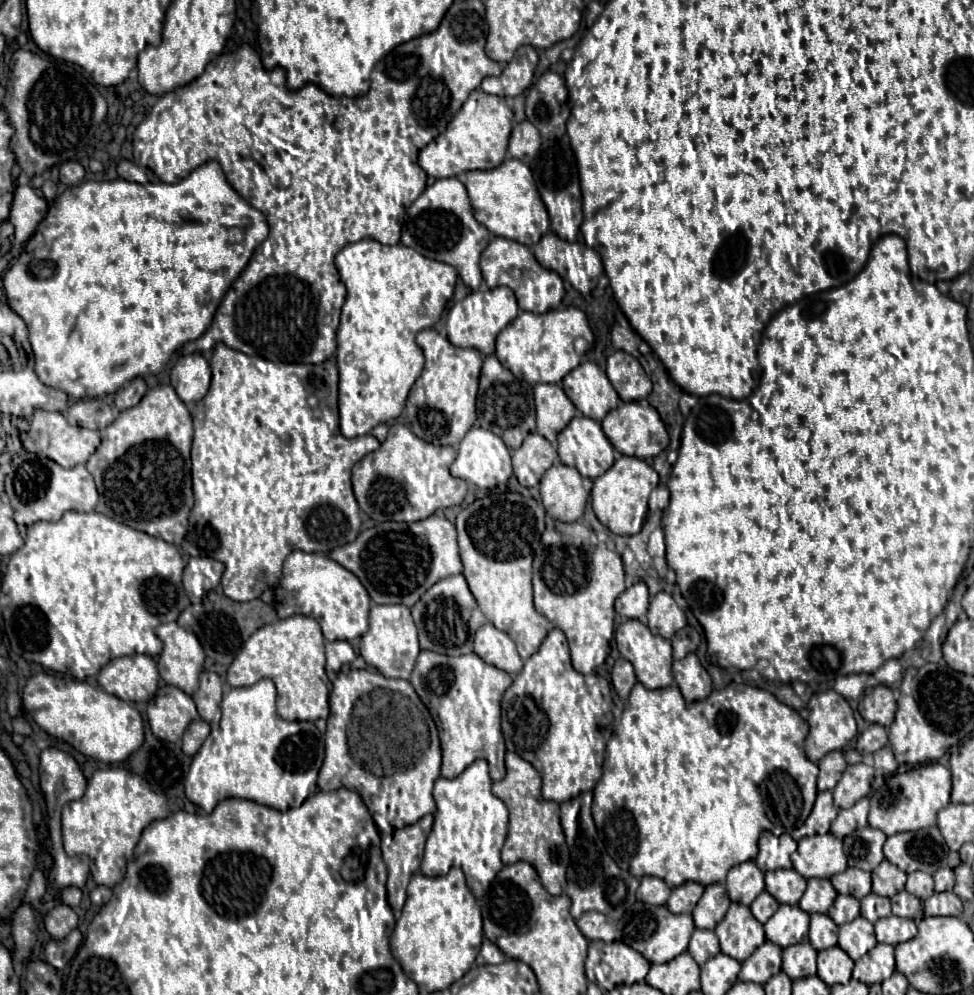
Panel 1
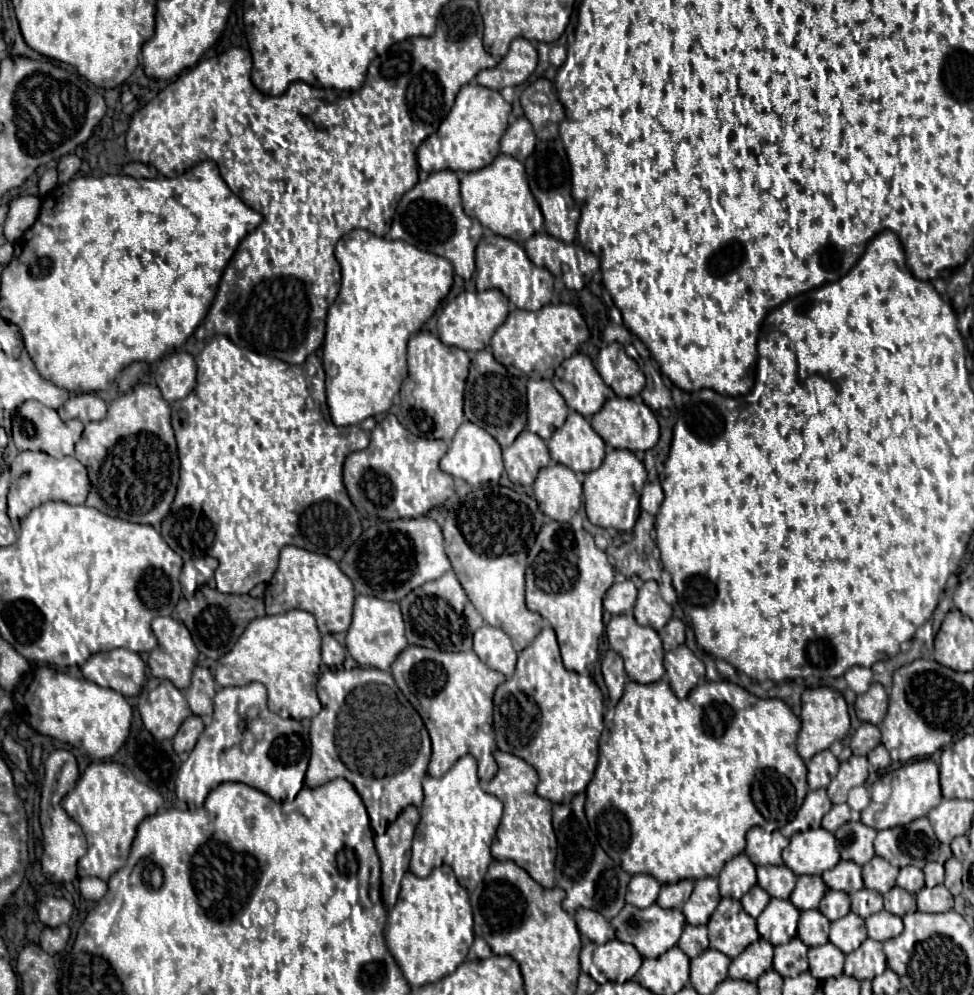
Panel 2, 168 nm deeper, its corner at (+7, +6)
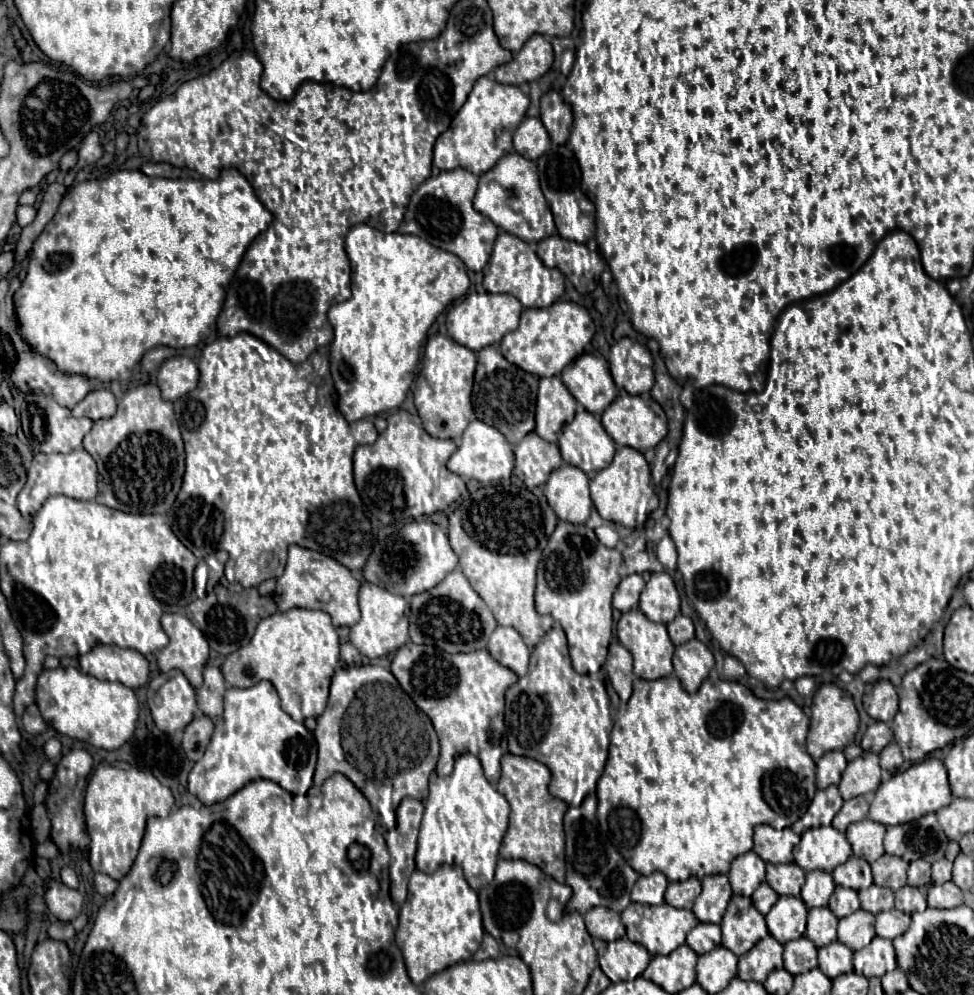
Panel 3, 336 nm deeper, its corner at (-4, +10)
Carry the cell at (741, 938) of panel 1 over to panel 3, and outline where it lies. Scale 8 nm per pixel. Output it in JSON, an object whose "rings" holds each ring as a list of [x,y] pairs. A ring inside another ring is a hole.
{"rings":[[[733,896],[725,918],[721,922],[723,942],[721,946],[729,948],[735,956],[749,952],[761,938],[769,934],[763,914],[753,906],[751,898]]]}

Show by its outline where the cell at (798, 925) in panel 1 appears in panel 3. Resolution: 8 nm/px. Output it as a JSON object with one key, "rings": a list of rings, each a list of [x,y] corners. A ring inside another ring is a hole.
{"rings":[[[779,896],[771,912],[765,916],[769,934],[781,944],[797,940],[805,934],[805,918],[807,906],[795,896]]]}

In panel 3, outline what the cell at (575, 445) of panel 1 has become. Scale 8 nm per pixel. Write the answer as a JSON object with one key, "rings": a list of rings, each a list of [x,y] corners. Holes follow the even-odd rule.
{"rings":[[[583,406],[577,408],[575,420],[559,436],[559,448],[567,464],[587,474],[607,468],[615,454],[615,442],[605,432],[601,420]]]}

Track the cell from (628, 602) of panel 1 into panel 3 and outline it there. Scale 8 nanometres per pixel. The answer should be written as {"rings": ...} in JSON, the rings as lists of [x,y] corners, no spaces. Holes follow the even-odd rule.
{"rings":[[[639,574],[625,576],[625,578],[621,580],[621,584],[617,586],[615,594],[613,594],[613,606],[615,606],[619,612],[629,612],[631,608],[637,606],[643,588],[645,588],[645,580],[643,580]]]}

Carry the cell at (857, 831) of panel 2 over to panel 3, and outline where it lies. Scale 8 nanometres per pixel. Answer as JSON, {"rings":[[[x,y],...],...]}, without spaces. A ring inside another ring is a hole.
{"rings":[[[873,820],[855,822],[847,830],[847,840],[853,848],[853,854],[867,860],[869,864],[885,854],[883,838],[885,838],[885,826]]]}

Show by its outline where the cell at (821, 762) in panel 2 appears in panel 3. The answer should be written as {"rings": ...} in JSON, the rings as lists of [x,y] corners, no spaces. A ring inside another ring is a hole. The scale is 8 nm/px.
{"rings":[[[833,750],[817,760],[817,788],[825,790],[831,784],[839,784],[847,760],[841,750]]]}

